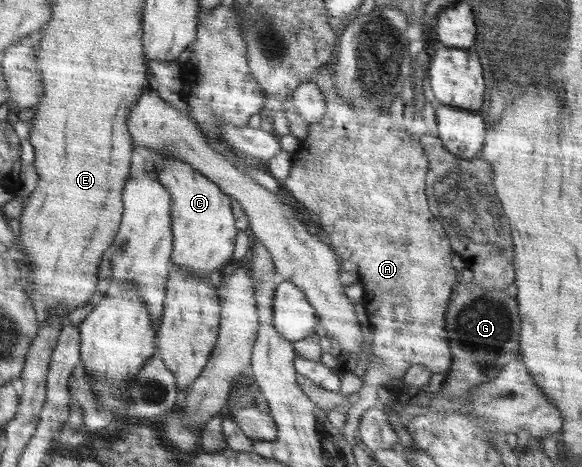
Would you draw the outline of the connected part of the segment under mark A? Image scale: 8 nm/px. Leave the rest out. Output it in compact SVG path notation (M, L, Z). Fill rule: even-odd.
M334 61L320 66L312 74L311 81L320 88L325 99L325 114L322 119L308 124L307 136L300 141L297 152L292 154L292 169L281 184L306 209L319 215L321 220L318 223L322 231L326 231L327 241L340 261L352 261L359 267L358 282L364 288L361 302L368 314L374 336L372 364L366 371L361 391L346 413L347 423L341 431L344 440L352 447L358 441L355 431L362 415L369 409L380 406L377 389L402 380L412 366L428 367L432 374L447 373L450 370L452 355L444 327L444 315L452 287L458 284L458 272L450 261L455 252L451 248L449 237L428 211L429 203L426 203L424 195L425 177L429 170L428 157L418 137L412 136L413 131L408 131L404 122L396 123L392 120L389 111L382 111L371 120L359 120L355 116L353 105L339 94L335 86L333 66ZM354 215L366 217L368 223L362 225L358 223L358 219L348 219Z

